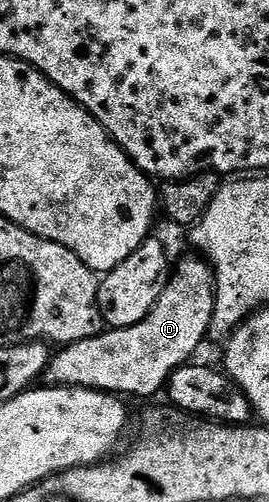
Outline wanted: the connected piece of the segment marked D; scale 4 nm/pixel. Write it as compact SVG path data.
M201 257L185 259L176 264L175 270L169 276L169 282L161 291L156 305L147 313L143 321L130 327L114 327L102 330L101 334L87 341L70 343L62 346L61 351L52 356L49 366L43 376L46 384L54 387L89 387L92 391L104 391L118 397L138 395L145 399L168 384L173 372L186 366L189 359L200 349L203 339L208 336L210 323L213 320L214 301L216 299L216 280L213 277L212 266Z

